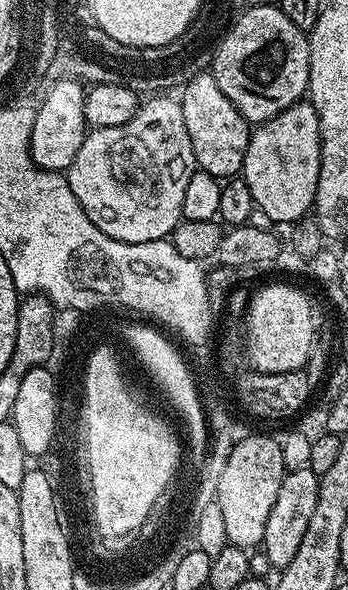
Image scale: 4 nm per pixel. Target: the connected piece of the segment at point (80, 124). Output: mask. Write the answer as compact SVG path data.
M78 80L59 81L50 88L50 93L36 106L33 115L33 130L29 140L29 155L38 169L65 171L73 164L79 147L85 142L85 94Z

